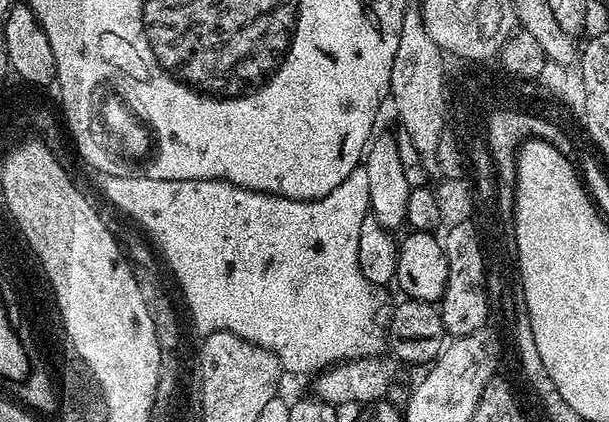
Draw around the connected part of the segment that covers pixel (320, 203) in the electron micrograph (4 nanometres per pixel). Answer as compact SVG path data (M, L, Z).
M363 166L351 170L351 174L347 178L343 178L343 182L339 182L339 186L335 186L335 190L331 190L331 194L327 194L318 200L292 200L291 198L283 198L282 196L272 196L269 192L256 192L250 188L240 188L226 180L160 180L159 178L119 178L118 176L107 176L100 181L101 192L118 208L121 212L126 212L130 216L130 221L136 222L138 225L146 226L153 230L157 239L161 240L163 245L163 254L165 255L165 262L168 271L173 271L173 276L177 279L177 284L181 287L181 292L185 295L185 304L189 307L189 316L193 319L195 327L201 331L201 334L208 334L211 332L234 332L239 338L243 338L252 344L263 346L267 350L271 350L277 355L277 360L286 373L289 372L310 372L316 374L330 366L336 366L347 360L359 360L367 356L380 356L386 351L387 336L383 331L383 324L377 321L377 296L375 293L375 285L367 282L367 278L363 278L363 274L359 270L359 226L363 226L363 218L370 216L369 199L370 199L370 184L367 182L367 170Z

